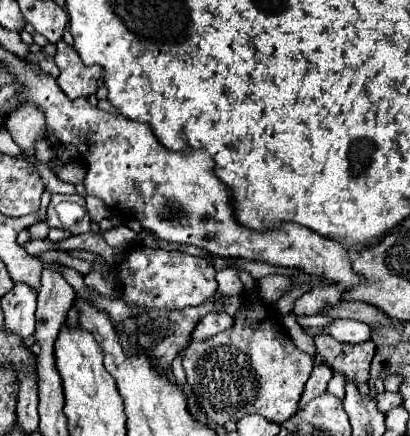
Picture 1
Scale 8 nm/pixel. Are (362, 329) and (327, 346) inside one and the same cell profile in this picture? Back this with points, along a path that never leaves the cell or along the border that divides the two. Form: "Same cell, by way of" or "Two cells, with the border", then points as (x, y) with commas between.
Two cells, with the border (325, 333), (328, 333), (330, 334), (330, 336), (333, 336), (336, 340), (338, 340), (338, 342), (348, 344), (361, 344), (362, 342), (371, 339)

